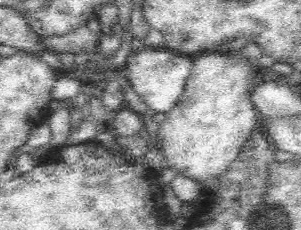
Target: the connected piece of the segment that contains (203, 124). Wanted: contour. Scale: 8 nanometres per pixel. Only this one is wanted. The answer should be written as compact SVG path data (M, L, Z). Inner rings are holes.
M206 53L194 61L182 97L174 103L172 111L168 111L168 119L160 123L158 141L152 143L168 163L168 169L176 175L196 179L198 183L204 183L210 177L220 179L230 171L252 131L260 129L262 123L250 101L254 91L250 85L256 85L252 79L256 73L250 69L256 67L234 53Z

